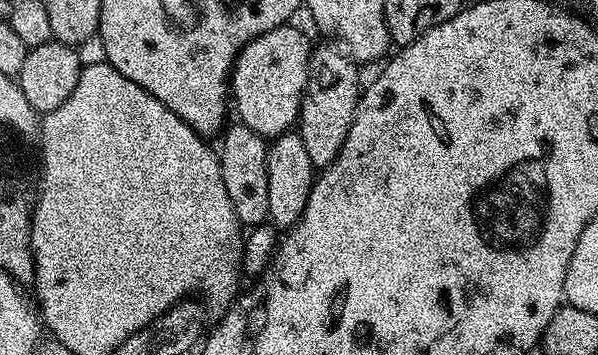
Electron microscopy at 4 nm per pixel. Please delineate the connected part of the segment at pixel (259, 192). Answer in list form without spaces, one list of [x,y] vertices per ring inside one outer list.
[[[234,122],[221,133],[222,177],[224,190],[228,190],[228,199],[232,202],[232,210],[236,210],[236,218],[243,226],[267,223],[270,219],[268,210],[268,166],[266,165],[267,141],[256,130],[247,124]]]

